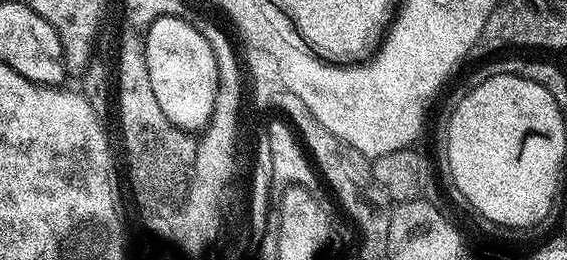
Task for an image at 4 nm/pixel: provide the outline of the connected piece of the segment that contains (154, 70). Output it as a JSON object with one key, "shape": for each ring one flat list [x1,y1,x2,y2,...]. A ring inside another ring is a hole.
{"shape":[[167,16,150,26,145,42,147,74,163,114,167,114,167,118,180,128,204,129,210,121,217,92,216,58,207,39,188,19]]}

